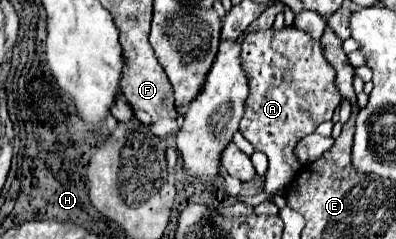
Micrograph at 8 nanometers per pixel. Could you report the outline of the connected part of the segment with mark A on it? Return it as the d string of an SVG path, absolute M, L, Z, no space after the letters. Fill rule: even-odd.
M284 27L282 31L268 29L268 31L248 33L242 41L240 59L242 59L242 69L246 73L246 79L248 79L248 97L244 101L244 117L240 119L240 133L254 145L254 149L266 153L268 161L270 161L268 171L266 171L266 187L264 187L264 191L270 199L256 205L254 213L256 215L276 215L280 209L276 207L272 197L276 193L280 193L284 187L288 187L288 183L292 183L292 177L296 177L296 173L300 171L300 161L294 155L296 143L304 135L314 133L314 129L320 123L330 121L332 113L340 105L342 97L340 97L340 93L336 93L336 87L332 85L332 81L334 81L332 67L324 61L320 41L314 41L308 33L304 33L296 27Z

